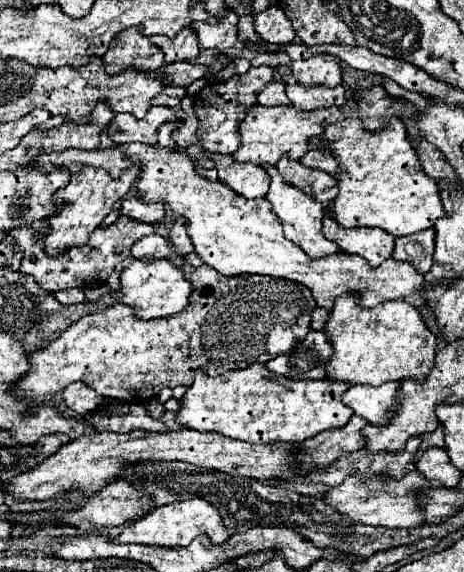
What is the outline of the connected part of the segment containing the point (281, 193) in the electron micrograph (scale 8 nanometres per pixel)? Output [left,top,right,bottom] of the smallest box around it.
[264,164,340,256]

